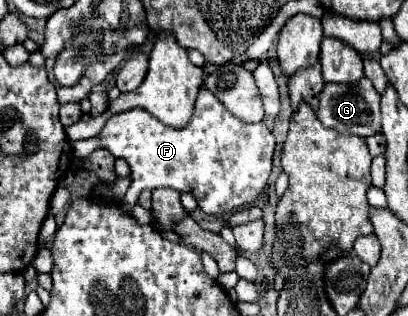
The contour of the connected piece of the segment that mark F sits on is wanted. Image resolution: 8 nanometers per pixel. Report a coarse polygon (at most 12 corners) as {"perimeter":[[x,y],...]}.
{"perimeter":[[200,89],[184,129],[136,107],[110,117],[76,157],[128,161],[122,199],[192,193],[204,213],[254,203],[274,135]]}

